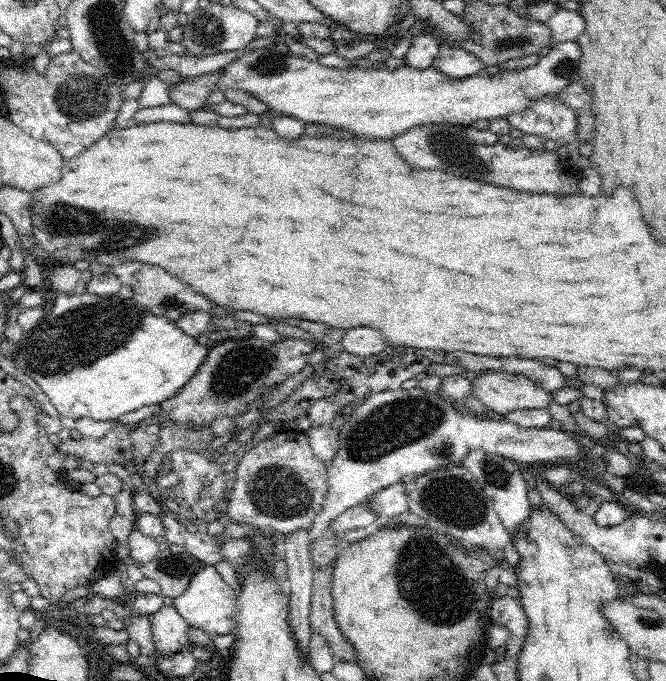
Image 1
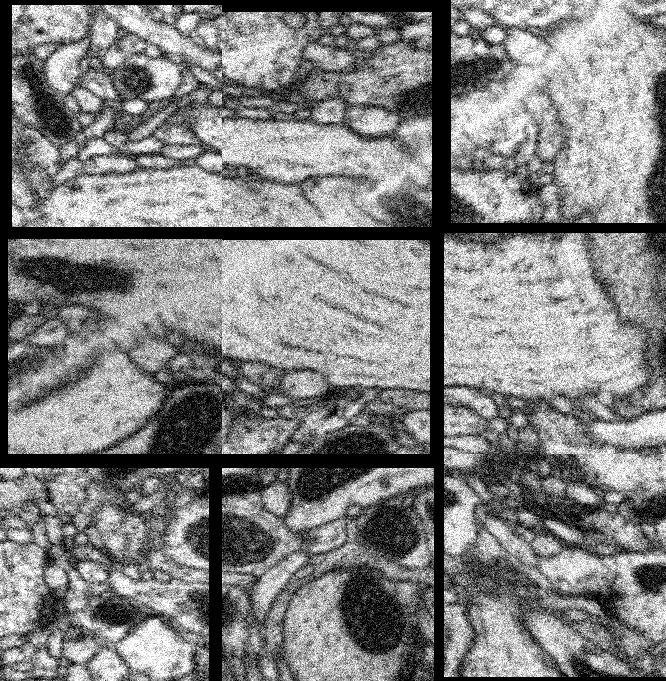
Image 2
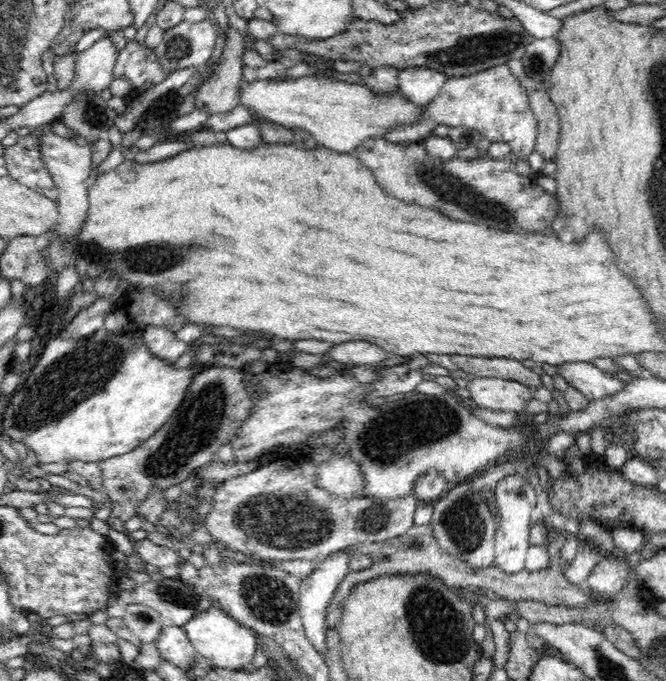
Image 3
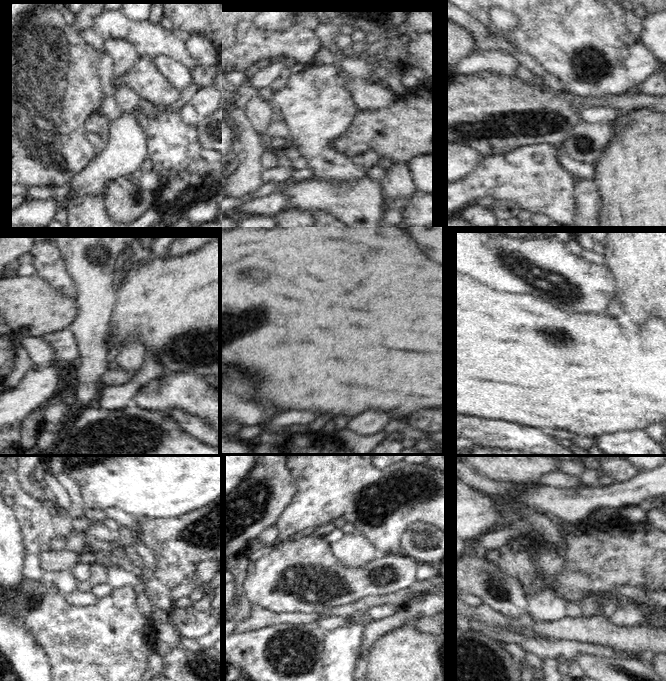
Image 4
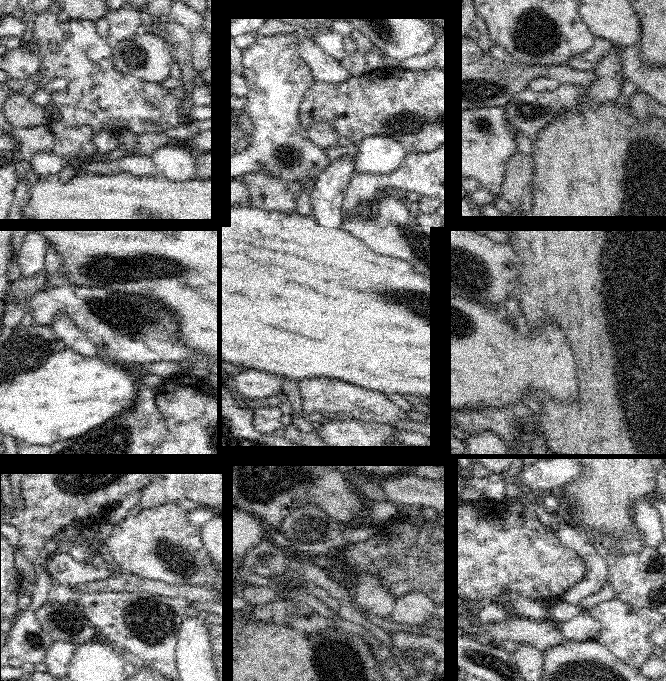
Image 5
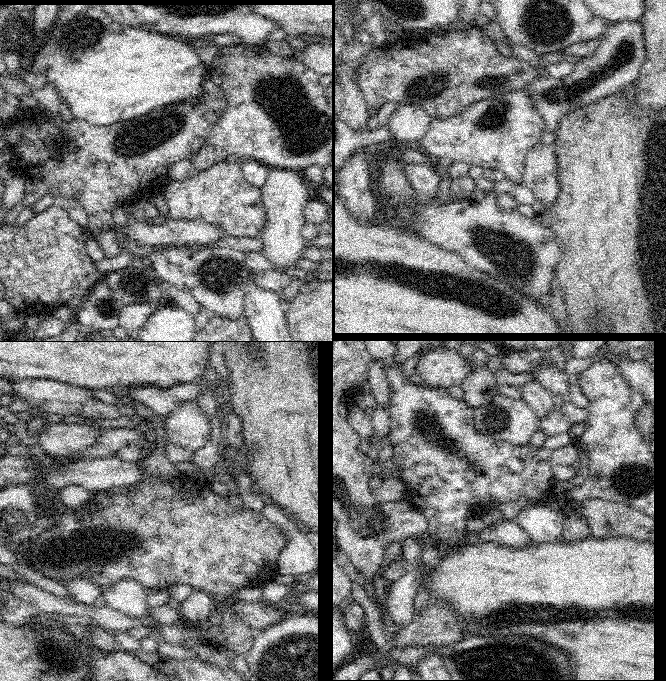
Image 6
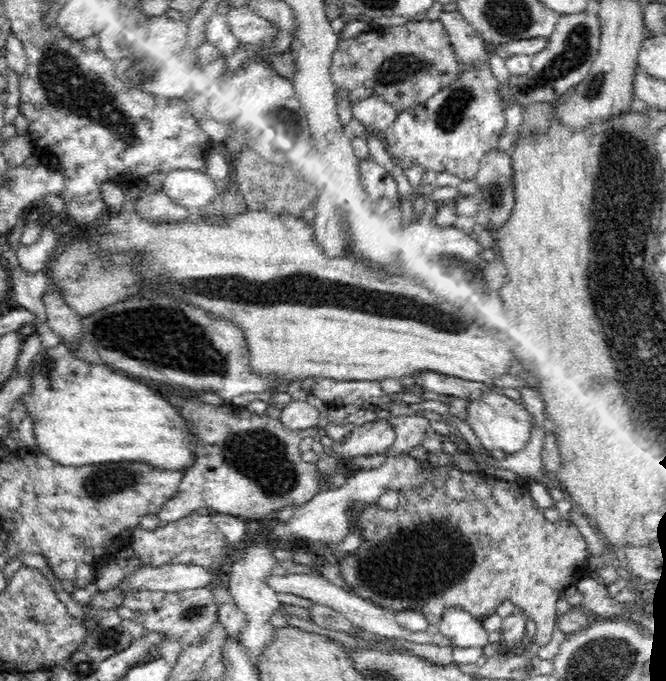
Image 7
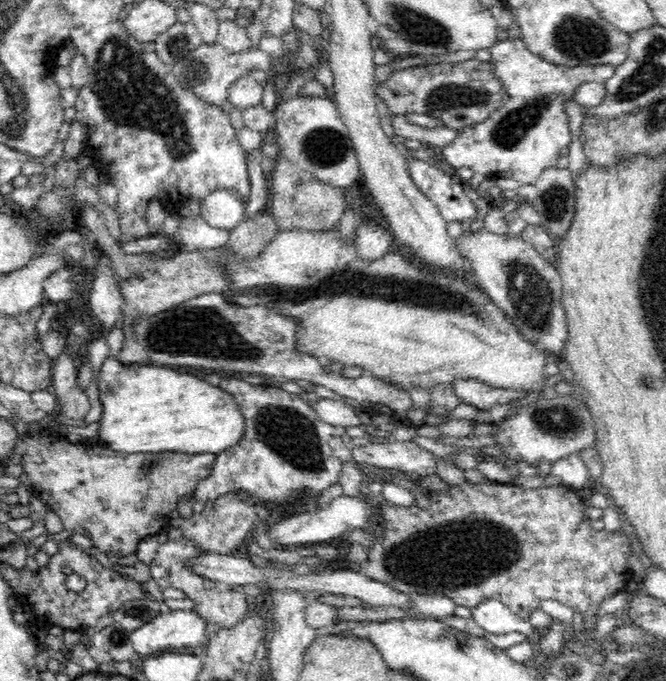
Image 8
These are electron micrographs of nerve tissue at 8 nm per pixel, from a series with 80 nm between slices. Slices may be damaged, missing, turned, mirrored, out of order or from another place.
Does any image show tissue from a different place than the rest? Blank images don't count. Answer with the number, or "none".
none

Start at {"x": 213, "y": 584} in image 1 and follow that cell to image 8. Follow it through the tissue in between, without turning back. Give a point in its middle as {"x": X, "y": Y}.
{"x": 168, "y": 677}

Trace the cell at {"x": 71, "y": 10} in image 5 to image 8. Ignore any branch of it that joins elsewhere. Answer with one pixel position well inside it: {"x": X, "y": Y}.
{"x": 146, "y": 22}

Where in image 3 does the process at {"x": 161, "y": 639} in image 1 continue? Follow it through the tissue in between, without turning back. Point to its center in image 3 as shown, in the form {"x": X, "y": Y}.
{"x": 175, "y": 647}

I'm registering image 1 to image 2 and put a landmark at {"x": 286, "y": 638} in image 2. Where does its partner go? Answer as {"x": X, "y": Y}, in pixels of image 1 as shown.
{"x": 332, "y": 604}

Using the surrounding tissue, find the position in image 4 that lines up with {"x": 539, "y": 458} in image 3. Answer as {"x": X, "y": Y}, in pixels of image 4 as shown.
{"x": 572, "y": 528}

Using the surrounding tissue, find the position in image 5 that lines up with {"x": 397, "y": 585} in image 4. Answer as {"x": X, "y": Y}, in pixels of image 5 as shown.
{"x": 275, "y": 572}

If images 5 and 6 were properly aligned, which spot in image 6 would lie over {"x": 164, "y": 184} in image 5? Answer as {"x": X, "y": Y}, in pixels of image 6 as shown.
{"x": 533, "y": 543}

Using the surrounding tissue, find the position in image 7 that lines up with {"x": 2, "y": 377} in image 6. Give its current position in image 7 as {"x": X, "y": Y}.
{"x": 318, "y": 390}

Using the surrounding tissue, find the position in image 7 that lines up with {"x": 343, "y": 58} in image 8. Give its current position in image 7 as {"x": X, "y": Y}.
{"x": 302, "y": 38}

